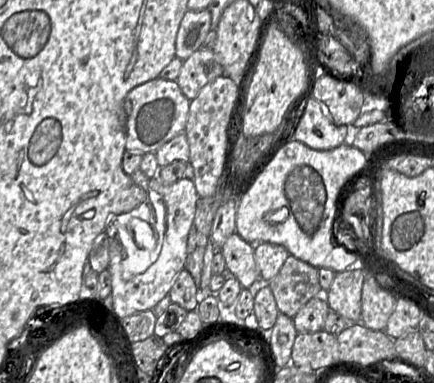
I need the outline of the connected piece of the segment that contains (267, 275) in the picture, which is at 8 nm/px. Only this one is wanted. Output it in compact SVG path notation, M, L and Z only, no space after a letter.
M262 242L252 245L259 273L259 284L269 283L278 274L290 253L284 246L274 243Z

